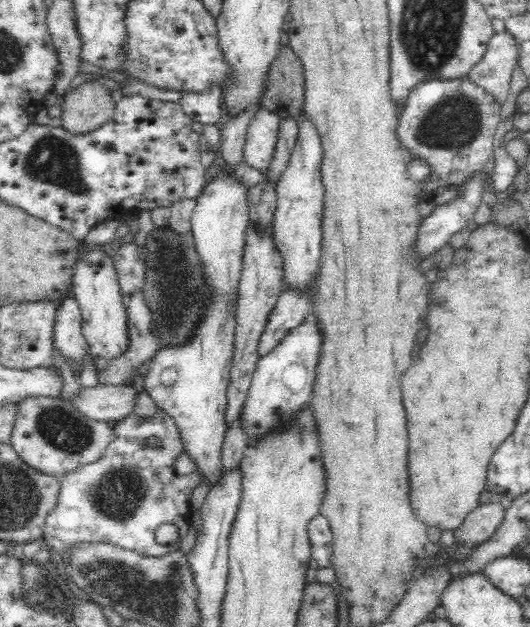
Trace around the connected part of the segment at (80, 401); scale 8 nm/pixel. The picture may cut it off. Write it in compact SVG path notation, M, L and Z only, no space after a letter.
M128 383L117 386L100 384L81 388L75 397L65 401L88 419L112 424L133 412L135 397L135 389Z

